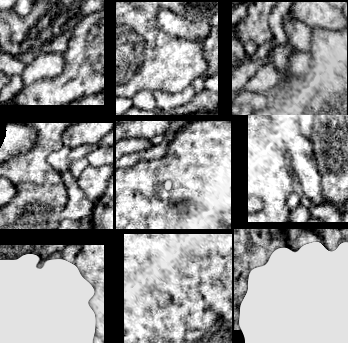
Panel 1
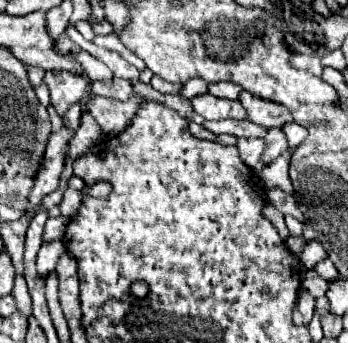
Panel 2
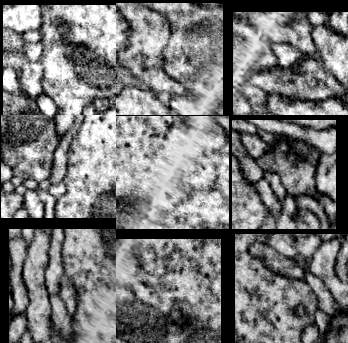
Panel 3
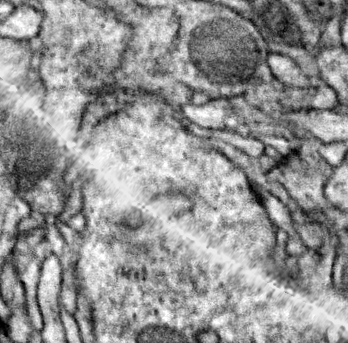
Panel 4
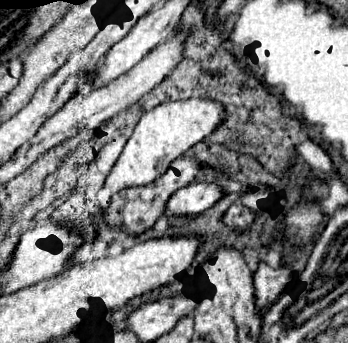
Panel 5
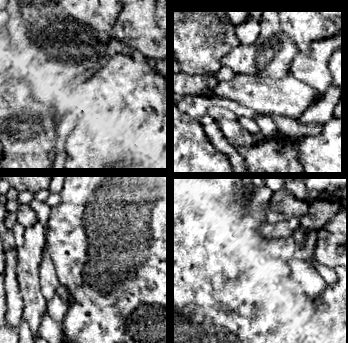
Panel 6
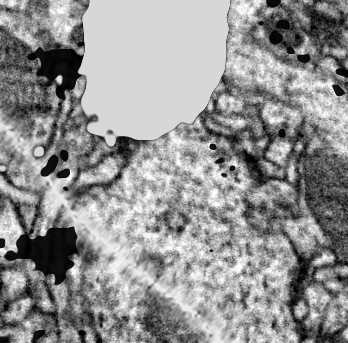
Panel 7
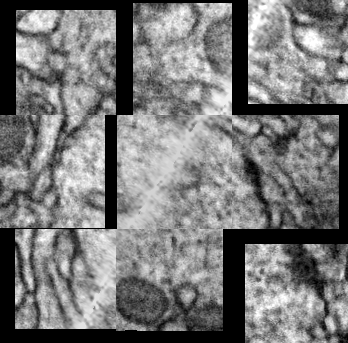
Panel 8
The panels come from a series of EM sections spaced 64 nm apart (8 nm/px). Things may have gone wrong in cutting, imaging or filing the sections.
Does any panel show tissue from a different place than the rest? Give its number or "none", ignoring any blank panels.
5

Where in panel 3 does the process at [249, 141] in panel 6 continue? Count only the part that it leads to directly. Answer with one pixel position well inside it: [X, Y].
[256, 148]

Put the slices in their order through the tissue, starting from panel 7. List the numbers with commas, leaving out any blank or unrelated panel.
7, 2, 1, 8, 4, 3, 6

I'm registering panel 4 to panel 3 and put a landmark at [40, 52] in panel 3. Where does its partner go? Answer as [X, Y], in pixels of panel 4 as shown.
[38, 60]

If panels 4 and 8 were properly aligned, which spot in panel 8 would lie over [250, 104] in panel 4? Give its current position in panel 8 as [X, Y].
[273, 72]

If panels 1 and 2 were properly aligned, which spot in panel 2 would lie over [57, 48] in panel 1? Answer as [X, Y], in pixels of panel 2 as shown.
[285, 41]

